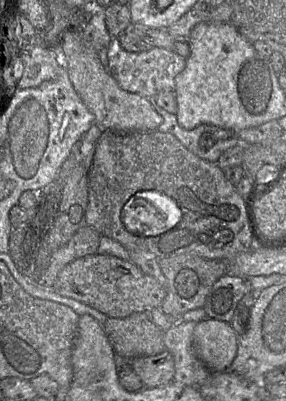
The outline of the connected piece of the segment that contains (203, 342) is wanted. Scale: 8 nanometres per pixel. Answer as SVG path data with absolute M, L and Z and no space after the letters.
M206 318L194 328L193 347L210 371L229 371L237 354L238 336L230 323Z

